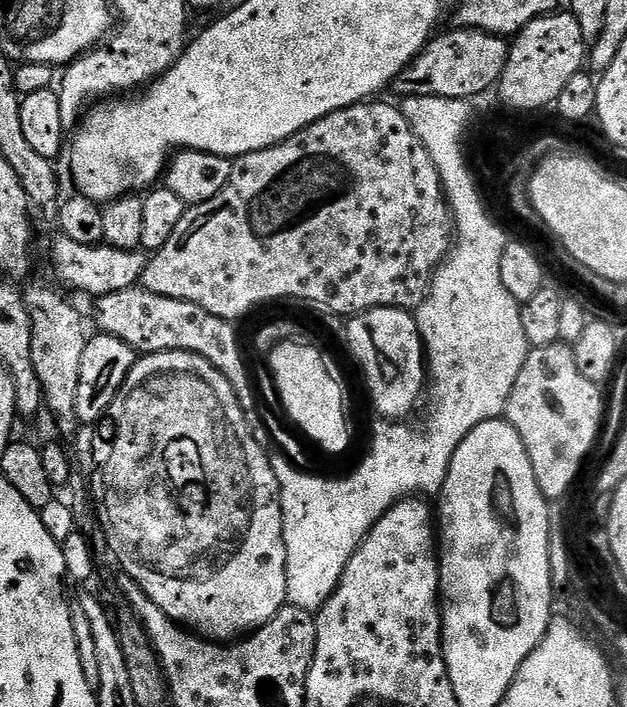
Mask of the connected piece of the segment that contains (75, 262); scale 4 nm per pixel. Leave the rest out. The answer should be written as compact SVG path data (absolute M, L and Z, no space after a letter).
M60 236L57 241L56 276L65 289L73 288L76 292L85 292L91 298L99 298L118 290L135 288L144 279L149 257L143 251L118 250L106 243L82 246L78 242L70 242L70 238L65 236Z

